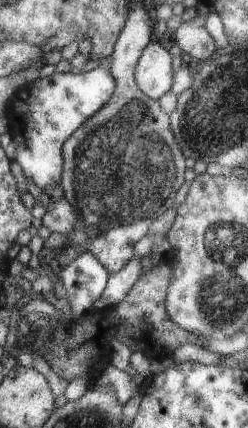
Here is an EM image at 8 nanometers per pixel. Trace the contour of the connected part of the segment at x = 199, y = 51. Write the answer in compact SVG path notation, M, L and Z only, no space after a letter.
M195 16L182 22L174 32L176 44L183 51L189 53L195 63L211 60L211 54L216 49L213 36L205 28L206 16Z

